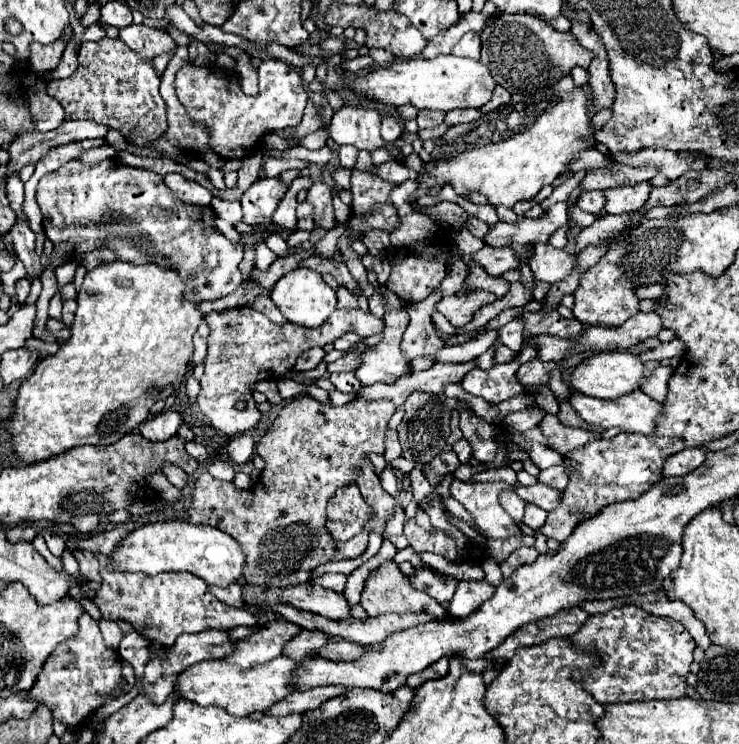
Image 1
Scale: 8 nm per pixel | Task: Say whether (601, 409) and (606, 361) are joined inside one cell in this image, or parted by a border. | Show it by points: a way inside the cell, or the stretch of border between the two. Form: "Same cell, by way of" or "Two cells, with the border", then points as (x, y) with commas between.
Two cells, with the border (577, 393), (584, 393), (586, 396), (599, 398), (600, 400), (618, 400), (622, 396), (630, 395), (632, 392), (641, 389)

